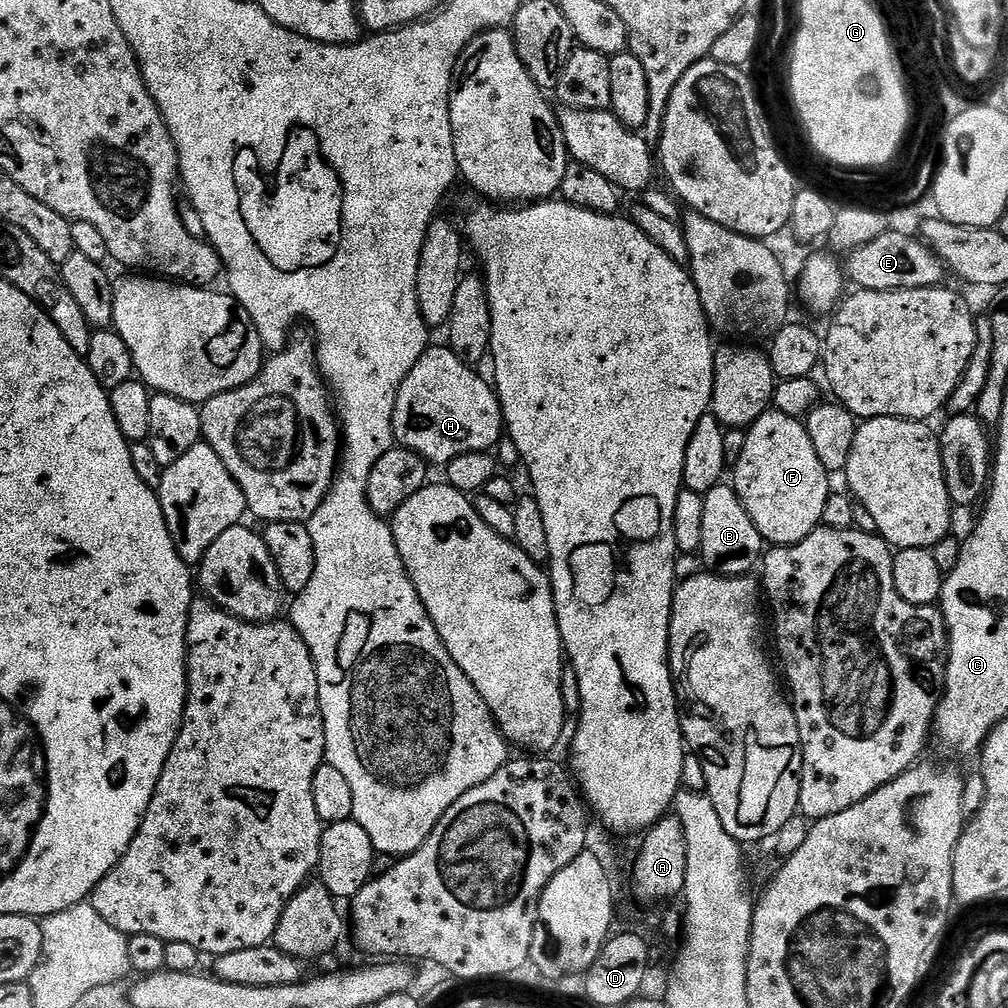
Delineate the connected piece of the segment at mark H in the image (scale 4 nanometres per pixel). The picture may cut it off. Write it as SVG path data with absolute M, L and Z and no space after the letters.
M429 346L414 362L414 370L406 374L402 386L398 390L398 398L394 402L394 422L392 435L395 443L401 448L409 448L420 453L423 460L429 465L446 466L454 458L462 454L493 451L492 447L499 442L500 436L505 435L504 408L496 394L495 387L488 384L476 373L477 369L470 364L464 364L452 353L451 347L436 348Z

